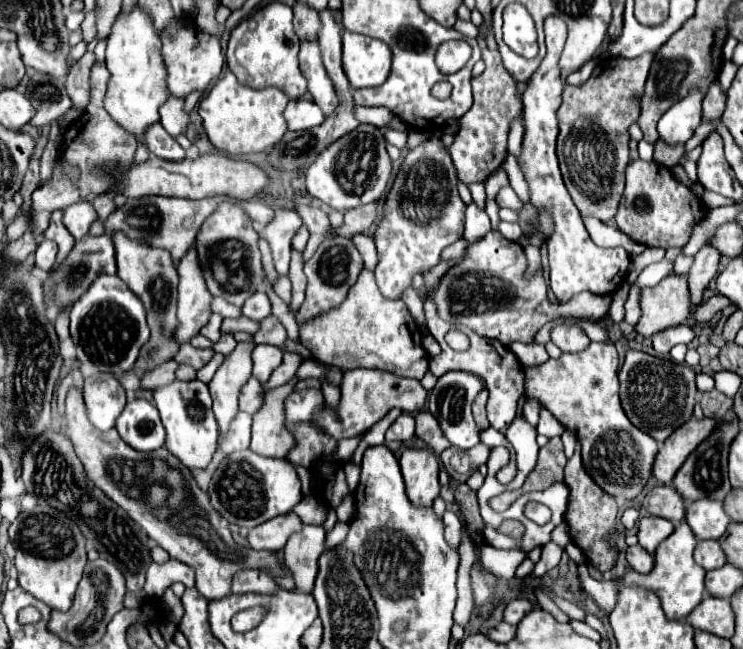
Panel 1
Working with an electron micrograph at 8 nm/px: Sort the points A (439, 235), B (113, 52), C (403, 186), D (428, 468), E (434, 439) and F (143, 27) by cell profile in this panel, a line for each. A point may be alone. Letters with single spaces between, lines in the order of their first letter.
A C
B F
D
E

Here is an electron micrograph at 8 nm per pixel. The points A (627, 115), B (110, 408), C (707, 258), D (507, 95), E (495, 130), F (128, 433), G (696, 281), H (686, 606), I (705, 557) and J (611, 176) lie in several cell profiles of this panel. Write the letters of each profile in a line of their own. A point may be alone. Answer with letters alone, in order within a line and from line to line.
A J
B
C G
D E
F
H
I

